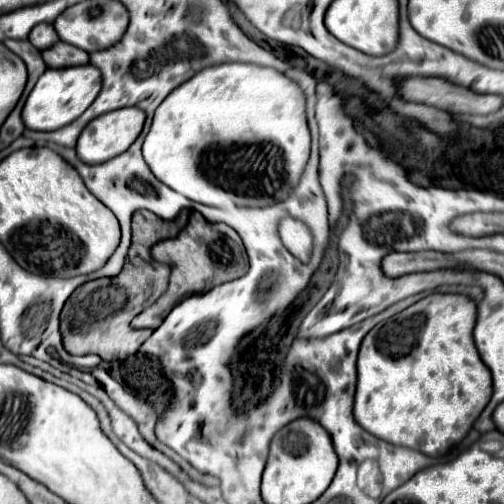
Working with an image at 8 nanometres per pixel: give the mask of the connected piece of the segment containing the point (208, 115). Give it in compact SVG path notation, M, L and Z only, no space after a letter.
M227 62L203 68L177 86L159 104L143 142L143 158L151 172L171 190L207 206L271 206L297 186L309 160L311 136L305 118L305 94L285 74L259 64Z

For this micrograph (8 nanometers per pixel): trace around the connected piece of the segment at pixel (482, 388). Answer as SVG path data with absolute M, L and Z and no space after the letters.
M429 294L397 316L375 326L363 340L357 360L357 394L353 416L369 434L397 446L441 456L459 444L491 398L493 380L489 368L473 344L477 306L459 294Z

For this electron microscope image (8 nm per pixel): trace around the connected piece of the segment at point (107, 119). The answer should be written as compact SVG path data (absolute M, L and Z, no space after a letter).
M119 108L113 112L107 112L103 116L97 116L95 120L91 120L85 130L81 132L79 140L77 140L77 156L79 160L83 160L85 164L101 164L105 160L111 160L119 154L123 154L139 136L141 128L145 122L145 112L139 108Z

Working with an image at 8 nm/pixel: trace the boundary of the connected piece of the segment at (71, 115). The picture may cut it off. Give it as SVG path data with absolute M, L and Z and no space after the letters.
M91 64L57 68L57 70L49 68L39 76L35 88L31 90L31 94L23 106L23 114L21 114L23 124L29 130L39 130L39 132L59 130L59 128L71 124L73 120L77 120L97 98L99 90L101 90L101 72Z

